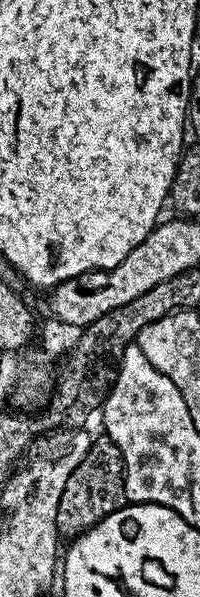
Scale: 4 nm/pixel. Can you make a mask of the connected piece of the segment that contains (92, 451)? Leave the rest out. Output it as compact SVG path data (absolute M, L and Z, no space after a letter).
M99 436L99 440L89 441L84 458L65 475L64 494L60 494L60 506L56 510L59 537L73 538L127 503L126 464L122 461L122 452L109 436Z

